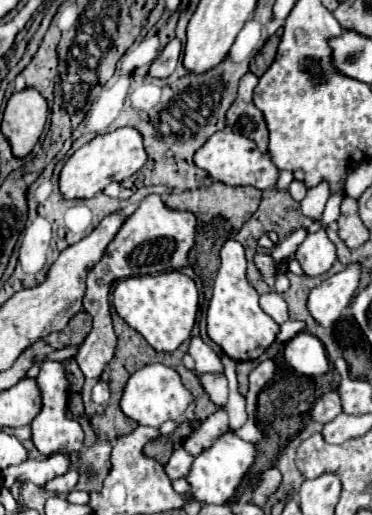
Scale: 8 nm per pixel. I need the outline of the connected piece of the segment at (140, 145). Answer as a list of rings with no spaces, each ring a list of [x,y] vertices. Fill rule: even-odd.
[[[120,127],[104,135],[96,135],[84,147],[74,151],[74,155],[66,161],[60,173],[60,191],[66,199],[94,197],[112,181],[124,181],[142,169],[148,161],[148,153],[144,149],[144,139],[136,127]]]

